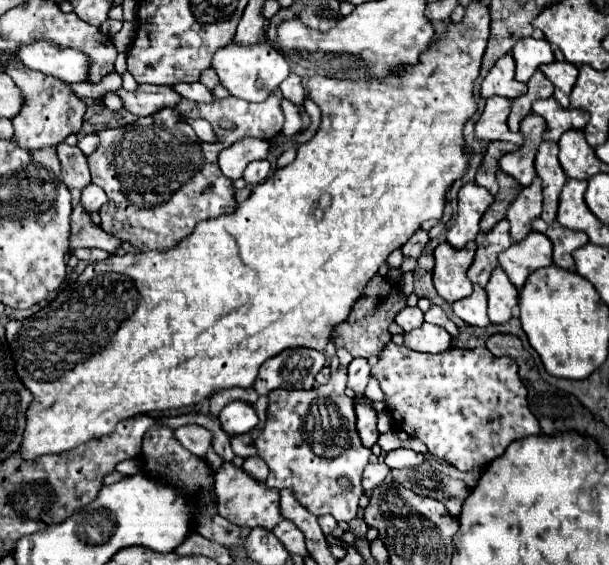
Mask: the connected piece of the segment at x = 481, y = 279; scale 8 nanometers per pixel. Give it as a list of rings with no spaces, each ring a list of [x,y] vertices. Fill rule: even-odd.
[[[500,220],[490,232],[480,232],[476,236],[478,250],[476,250],[476,258],[472,266],[468,268],[468,278],[474,284],[482,288],[488,284],[492,270],[498,266],[498,254],[512,244],[508,230],[510,230],[508,220]]]

